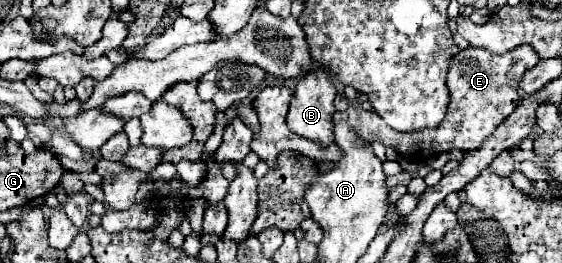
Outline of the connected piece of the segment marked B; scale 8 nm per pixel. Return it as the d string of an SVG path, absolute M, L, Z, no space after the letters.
M322 68L308 72L294 88L294 96L290 102L290 112L286 116L286 124L292 132L296 132L302 138L314 140L322 146L328 146L334 142L332 138L332 114L334 114L334 98L336 98L336 86L330 78L330 74Z

